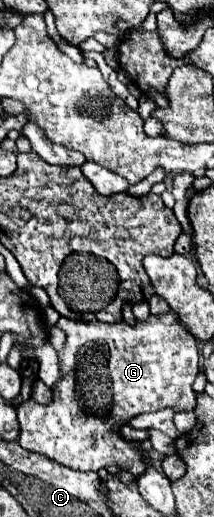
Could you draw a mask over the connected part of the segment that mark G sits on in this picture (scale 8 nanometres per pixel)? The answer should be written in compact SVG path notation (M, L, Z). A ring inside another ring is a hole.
M174 311L164 315L150 315L146 323L136 321L134 327L120 323L84 323L74 319L60 317L56 323L58 329L66 333L66 345L60 353L60 371L62 379L56 383L54 401L50 405L38 405L34 401L24 401L16 407L20 421L20 439L18 443L32 453L40 453L64 467L76 471L100 471L110 465L118 465L134 475L142 475L146 465L130 441L124 441L118 435L118 427L130 417L144 411L158 411L172 407L174 411L192 411L196 405L196 393L192 389L194 377L198 373L198 347L192 333L180 323L180 317Z

